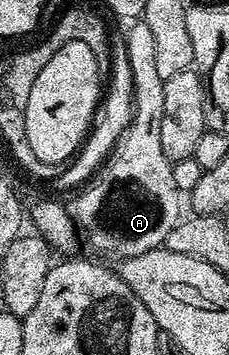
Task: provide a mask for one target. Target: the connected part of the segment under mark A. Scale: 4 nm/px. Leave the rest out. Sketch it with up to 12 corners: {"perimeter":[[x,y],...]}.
{"perimeter":[[126,29],[133,115],[74,220],[115,259],[182,220],[154,34]]}

